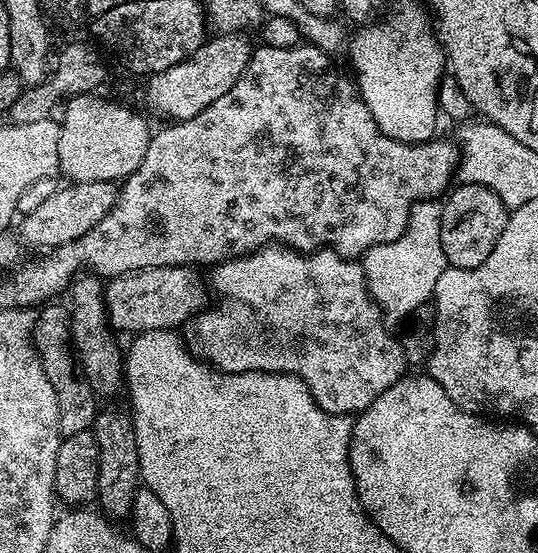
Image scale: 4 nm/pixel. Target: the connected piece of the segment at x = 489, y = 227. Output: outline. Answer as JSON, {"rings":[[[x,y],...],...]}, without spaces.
{"rings":[[[464,183],[452,187],[446,193],[442,205],[441,250],[445,250],[448,265],[452,268],[481,266],[481,262],[485,262],[485,258],[493,254],[493,246],[497,238],[501,238],[501,230],[505,230],[507,225],[509,210],[493,190]]]}

